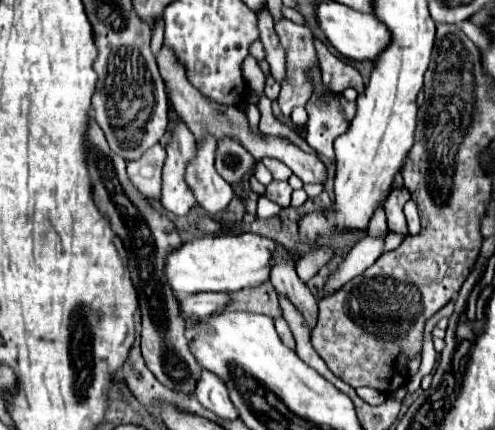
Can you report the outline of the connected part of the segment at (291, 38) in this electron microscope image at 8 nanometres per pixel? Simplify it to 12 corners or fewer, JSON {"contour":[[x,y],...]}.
{"contour":[[289,19],[274,23],[286,51],[278,105],[284,117],[312,95],[318,66],[313,34]]}

